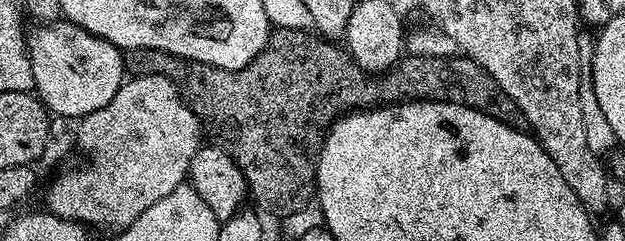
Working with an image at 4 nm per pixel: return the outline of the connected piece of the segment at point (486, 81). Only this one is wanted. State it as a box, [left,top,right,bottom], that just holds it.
[125,27,526,217]

